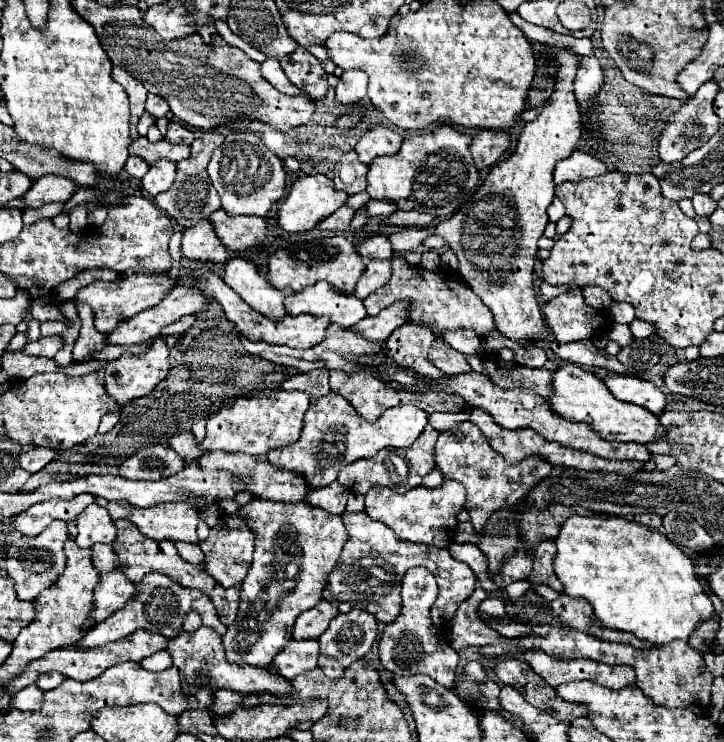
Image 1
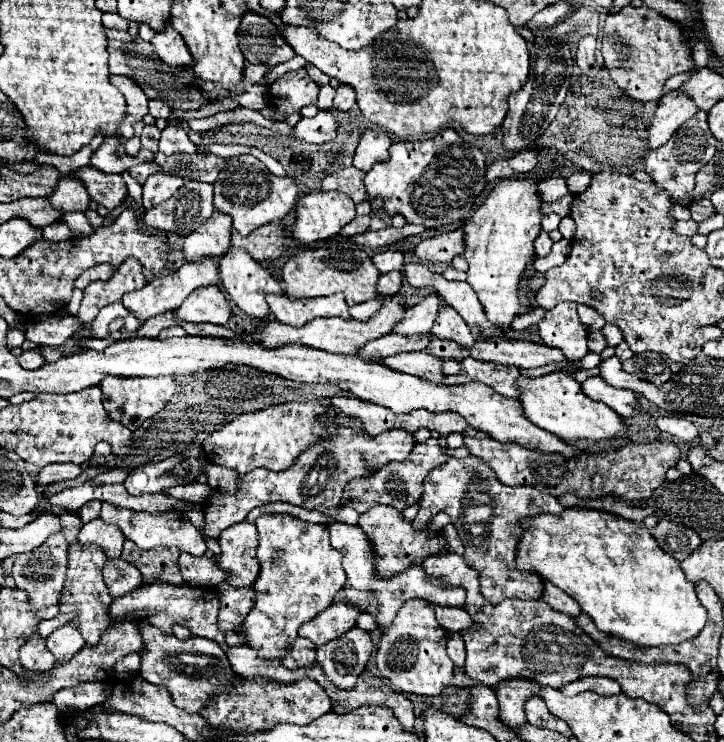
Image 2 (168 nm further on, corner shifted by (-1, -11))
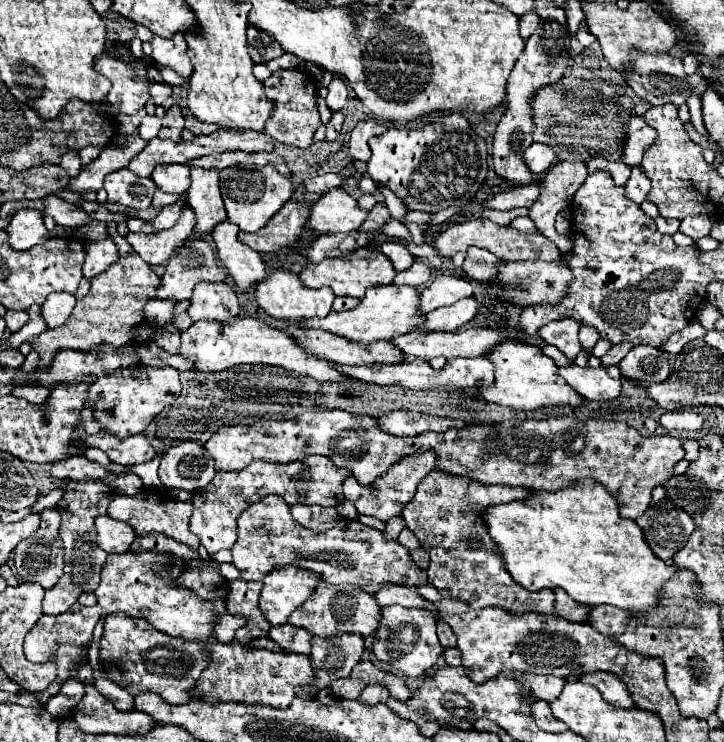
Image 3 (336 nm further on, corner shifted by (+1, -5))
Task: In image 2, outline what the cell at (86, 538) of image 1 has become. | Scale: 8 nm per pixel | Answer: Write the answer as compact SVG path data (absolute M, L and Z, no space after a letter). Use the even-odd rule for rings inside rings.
M101 518L83 524L83 528L79 532L79 542L81 544L101 546L107 558L119 558L121 556L123 540L125 540L123 532L113 524L105 524Z

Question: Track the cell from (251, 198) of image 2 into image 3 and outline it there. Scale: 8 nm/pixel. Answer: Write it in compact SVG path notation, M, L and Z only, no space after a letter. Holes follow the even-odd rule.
M239 164L221 170L221 194L229 222L237 224L243 232L257 232L259 228L263 228L269 222L269 218L273 218L277 210L291 198L291 192L291 180L273 170L273 166Z

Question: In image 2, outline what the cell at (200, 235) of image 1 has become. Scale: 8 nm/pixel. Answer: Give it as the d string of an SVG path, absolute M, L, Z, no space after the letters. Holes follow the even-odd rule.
M213 212L213 216L191 232L183 244L183 256L187 262L199 258L219 260L231 246L231 220L221 212Z

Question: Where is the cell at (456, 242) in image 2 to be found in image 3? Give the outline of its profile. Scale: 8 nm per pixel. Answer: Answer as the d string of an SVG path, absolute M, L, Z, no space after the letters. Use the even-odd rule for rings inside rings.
M467 220L463 224L455 224L451 228L447 228L445 232L441 232L435 238L435 248L443 254L443 256L453 256L457 252L465 252L469 246L479 246L485 248L489 252L493 252L495 256L503 258L503 260L559 260L561 258L561 250L555 246L555 242L551 242L549 238L545 238L543 234L535 232L535 234L527 234L527 232L519 232L511 226L499 226L491 220Z

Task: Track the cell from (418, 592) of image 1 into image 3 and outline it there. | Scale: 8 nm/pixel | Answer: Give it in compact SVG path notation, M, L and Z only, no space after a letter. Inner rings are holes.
M387 606L383 608L381 624L373 636L375 658L393 672L401 672L407 678L419 678L429 672L443 654L443 646L435 632L435 616L425 608L403 608Z

